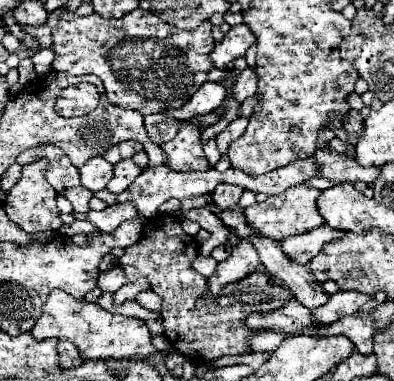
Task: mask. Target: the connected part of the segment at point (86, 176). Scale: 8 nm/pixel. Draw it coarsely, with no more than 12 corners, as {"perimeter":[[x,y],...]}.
{"perimeter":[[93,157],[79,169],[81,185],[89,191],[105,189],[113,165]]}

